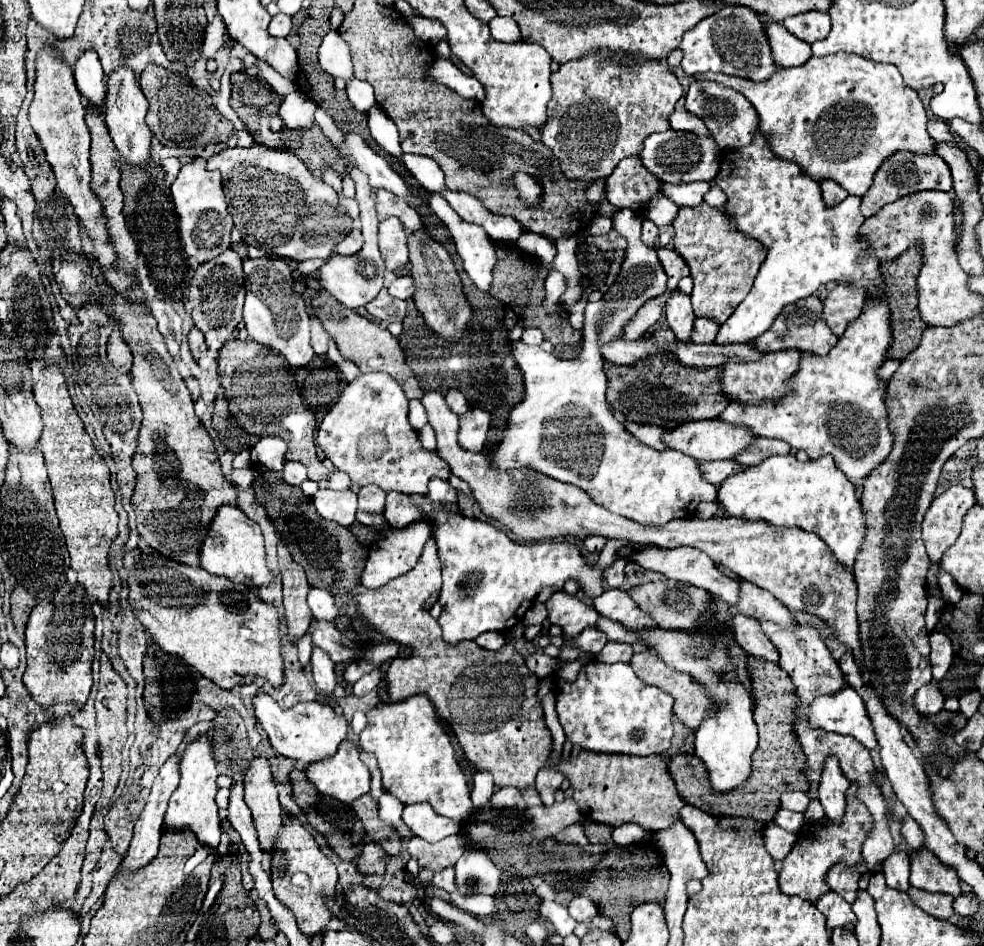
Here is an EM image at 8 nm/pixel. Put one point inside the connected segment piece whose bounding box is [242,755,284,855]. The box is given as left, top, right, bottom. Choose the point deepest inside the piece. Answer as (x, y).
(261, 797)

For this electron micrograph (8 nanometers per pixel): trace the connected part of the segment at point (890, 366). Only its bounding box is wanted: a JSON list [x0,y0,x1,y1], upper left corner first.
[878,359,900,383]

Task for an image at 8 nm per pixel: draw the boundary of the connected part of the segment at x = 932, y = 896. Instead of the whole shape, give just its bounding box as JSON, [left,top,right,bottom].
[908,887,954,919]

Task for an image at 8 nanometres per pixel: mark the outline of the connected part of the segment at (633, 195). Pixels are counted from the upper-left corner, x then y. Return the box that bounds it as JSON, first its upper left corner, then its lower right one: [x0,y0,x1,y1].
[606,157,660,215]

